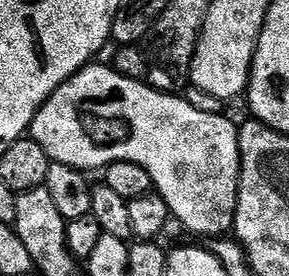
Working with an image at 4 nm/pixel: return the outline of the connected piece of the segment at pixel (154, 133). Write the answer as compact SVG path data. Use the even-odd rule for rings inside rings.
M90 62L71 78L67 78L43 102L35 114L28 135L43 150L47 150L54 164L82 170L104 170L115 162L135 162L151 174L156 195L167 202L170 217L197 236L221 238L233 231L237 209L237 191L241 181L238 125L232 124L225 114L203 114L180 95L160 92L148 83L123 78L108 63Z

